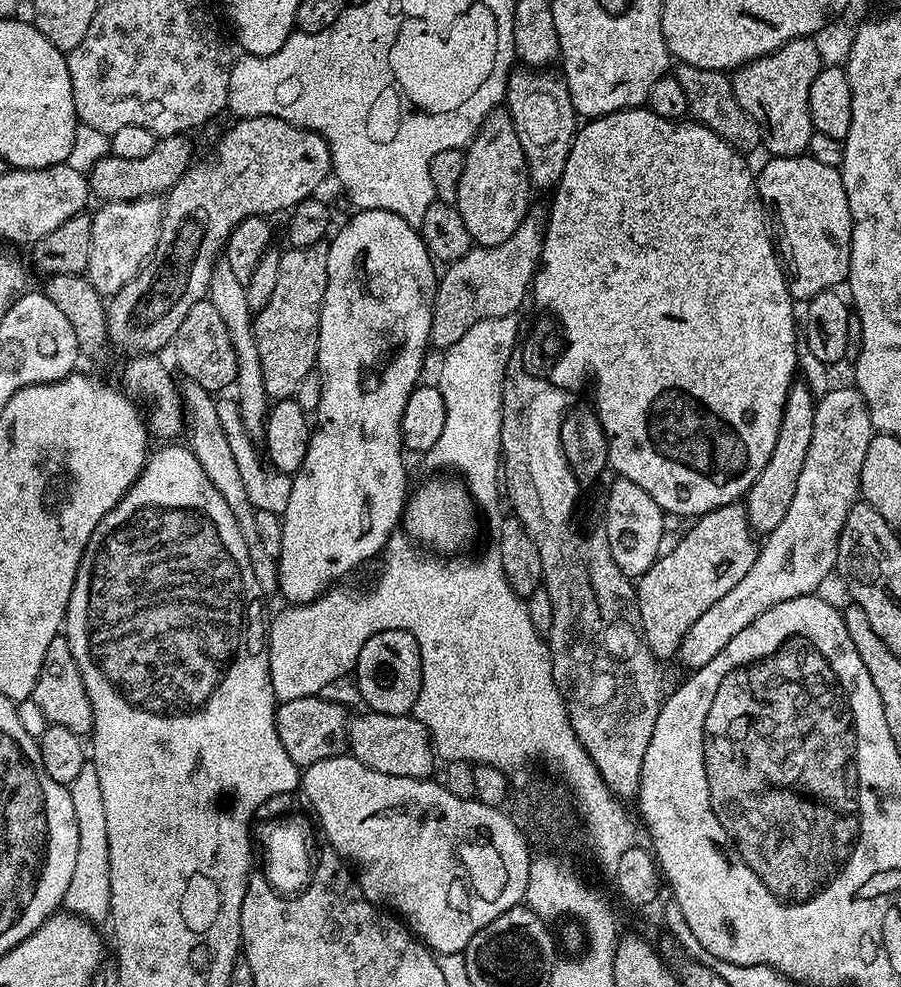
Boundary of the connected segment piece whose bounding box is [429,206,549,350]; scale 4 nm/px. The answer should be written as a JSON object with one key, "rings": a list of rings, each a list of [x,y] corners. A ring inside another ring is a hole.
{"rings":[[[529,207],[528,213],[524,216],[524,221],[498,246],[482,248],[474,246],[462,258],[451,261],[444,272],[444,277],[439,277],[438,283],[434,288],[434,299],[432,301],[432,329],[430,330],[429,341],[439,350],[447,350],[470,330],[470,326],[490,322],[494,318],[511,316],[519,313],[520,303],[524,299],[529,299],[532,281],[536,279],[536,273],[541,267],[540,255],[544,252],[544,235],[548,229],[549,209]]]}

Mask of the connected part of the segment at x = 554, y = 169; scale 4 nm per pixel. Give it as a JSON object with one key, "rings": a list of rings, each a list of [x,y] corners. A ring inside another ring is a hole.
{"rings":[[[517,67],[508,78],[506,110],[512,116],[518,142],[522,142],[522,150],[526,154],[528,177],[537,189],[555,189],[562,178],[573,139],[578,132],[578,117],[568,93],[568,85],[552,70]]]}

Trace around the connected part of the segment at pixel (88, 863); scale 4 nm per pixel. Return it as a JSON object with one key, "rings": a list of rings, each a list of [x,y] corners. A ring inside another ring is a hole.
{"rings":[[[85,766],[74,778],[72,784],[67,785],[66,791],[70,794],[72,803],[72,817],[78,822],[78,859],[72,863],[70,886],[64,888],[63,907],[74,916],[80,916],[88,923],[97,926],[103,925],[110,916],[110,846],[106,834],[106,805],[102,803],[102,785],[98,783],[98,774],[95,768]]]}

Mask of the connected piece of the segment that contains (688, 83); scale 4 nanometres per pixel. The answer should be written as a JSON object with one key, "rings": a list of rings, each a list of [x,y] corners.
{"rings":[[[677,63],[674,75],[682,90],[686,94],[688,103],[688,116],[702,127],[710,126],[710,131],[718,134],[722,142],[726,142],[736,152],[749,154],[762,144],[760,125],[742,106],[738,106],[738,98],[734,98],[731,79],[725,73],[718,70],[706,70],[702,66],[690,66]]]}

